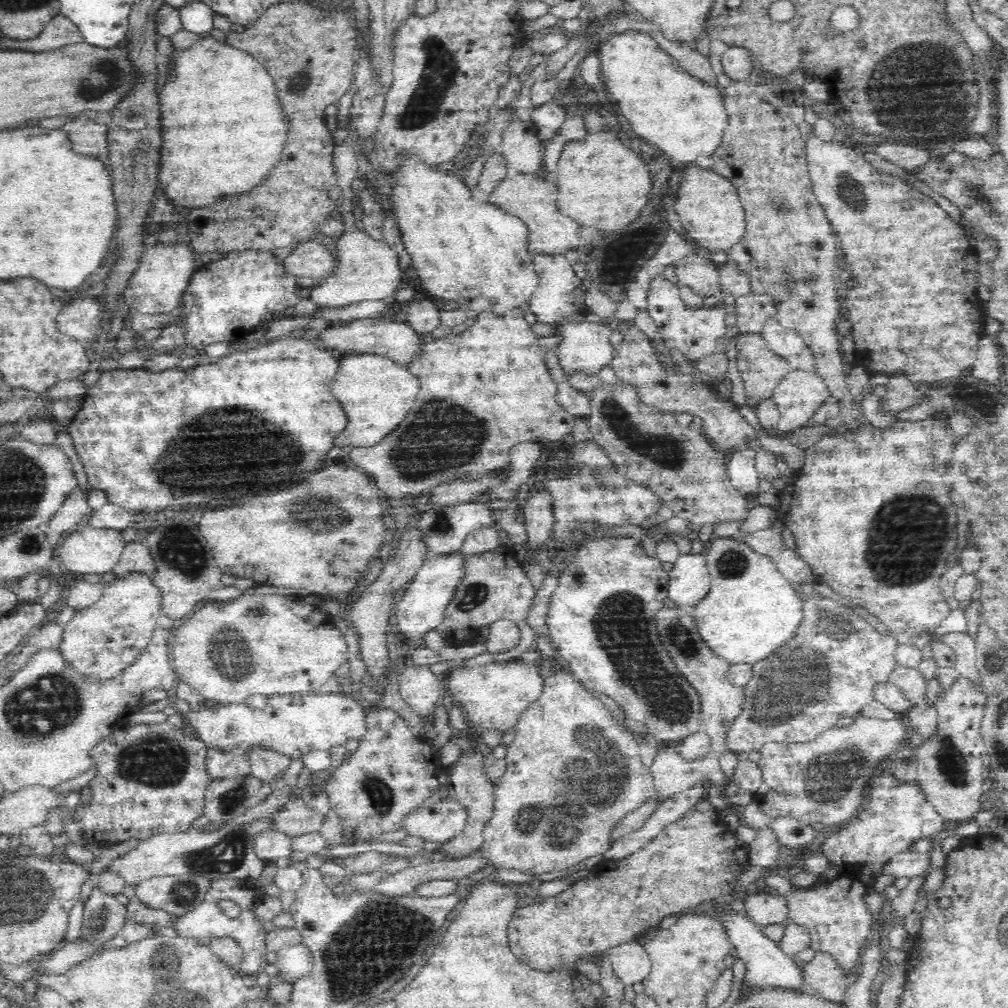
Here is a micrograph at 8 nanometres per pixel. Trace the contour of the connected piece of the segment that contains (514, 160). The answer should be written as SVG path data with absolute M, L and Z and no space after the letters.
M521 119L510 123L503 130L498 151L506 159L508 176L541 172L543 143L536 136L534 127L526 125Z

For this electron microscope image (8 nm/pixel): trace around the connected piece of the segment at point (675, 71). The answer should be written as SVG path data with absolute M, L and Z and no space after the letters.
M630 30L620 36L612 36L608 42L597 44L596 51L601 62L600 88L606 88L606 93L616 102L615 108L620 119L629 126L632 124L634 132L638 132L648 144L658 146L674 162L684 164L684 162L694 162L700 156L706 158L714 156L728 126L728 112L722 89L718 85L706 84L688 74L649 34L643 32Z

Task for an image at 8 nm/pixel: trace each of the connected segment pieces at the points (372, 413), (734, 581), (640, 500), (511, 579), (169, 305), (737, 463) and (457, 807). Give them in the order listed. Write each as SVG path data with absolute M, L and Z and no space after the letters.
M346 355L340 362L338 374L330 382L330 390L340 400L348 426L342 434L336 436L334 446L374 446L382 438L386 438L390 432L396 430L396 426L406 418L406 414L412 410L412 404L418 396L418 380L414 374L410 374L407 368L400 366L395 360L380 355Z
M736 536L713 538L706 557L711 587L690 609L698 634L712 654L724 662L755 665L796 632L802 616L803 593L778 570L771 558L754 552Z
M571 442L569 449L571 453L565 460L572 466L573 477L568 480L566 477L558 475L558 471L553 469L547 477L538 480L554 495L553 531L555 540L560 540L560 542L568 540L570 534L582 526L582 522L597 524L598 530L603 532L602 536L604 536L604 528L608 528L610 524L612 526L614 524L616 526L625 524L639 526L662 507L661 500L653 492L638 483L633 483L617 472L612 461L596 442Z
M498 545L486 552L465 555L461 568L463 575L445 608L444 620L435 628L442 640L446 640L454 630L482 628L502 619L509 619L518 624L527 618L536 596L536 587L524 573L524 568L516 559L516 551L512 547Z
M158 241L147 247L122 292L124 307L132 314L166 314L176 310L191 276L196 272L196 260L191 247L183 242L167 245Z
M756 448L733 450L729 453L727 471L730 483L740 495L749 496L756 492L760 482L759 472L755 469Z
M445 798L419 807L402 820L401 830L411 838L444 844L464 831L467 813L459 802Z

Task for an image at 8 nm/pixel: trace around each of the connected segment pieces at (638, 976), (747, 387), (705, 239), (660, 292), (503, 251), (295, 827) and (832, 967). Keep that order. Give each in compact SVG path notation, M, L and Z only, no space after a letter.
M639 940L623 942L606 950L614 972L626 986L643 982L650 974L651 959Z
M738 333L736 362L746 396L771 398L777 384L791 371L789 364L768 348L760 333Z
M698 166L688 168L682 176L674 208L689 237L710 252L726 252L732 245L738 244L746 232L744 208L737 188L723 176L716 176L712 170L704 170Z
M659 274L649 282L647 293L647 312L658 328L661 339L666 349L678 349L682 356L691 362L697 362L701 356L714 353L724 354L727 343L725 341L727 317L726 305L720 308L698 308L698 310L688 310L682 302L678 285L670 283L664 274Z
M406 156L406 165L391 175L396 182L392 206L402 230L403 242L412 257L411 265L416 266L423 288L437 301L454 300L465 310L488 311L496 315L520 308L528 304L538 288L532 255L528 252L528 229L520 219L504 213L486 202L473 199L472 191L466 188L461 177L441 172L436 165L419 162L415 156Z
M290 795L281 807L280 812L272 814L272 829L284 832L292 839L298 835L320 832L325 817L311 810L298 795Z
M818 952L801 969L801 980L807 990L811 993L816 992L824 1000L840 1004L850 984L831 956L825 952Z

